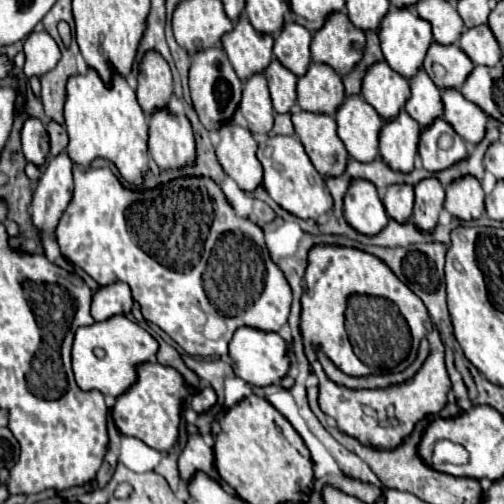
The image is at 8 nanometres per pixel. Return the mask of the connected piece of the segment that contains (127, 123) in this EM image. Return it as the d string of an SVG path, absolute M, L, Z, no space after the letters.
M96 70L78 74L68 80L68 98L64 104L64 120L70 136L68 156L88 166L94 158L108 158L120 170L120 176L140 188L148 174L148 122L136 100L136 92L122 76L114 76L112 88L106 88Z

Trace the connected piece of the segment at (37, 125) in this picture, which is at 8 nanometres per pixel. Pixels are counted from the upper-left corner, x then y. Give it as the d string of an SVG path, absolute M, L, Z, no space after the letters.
M28 118L22 128L22 150L28 162L44 168L44 160L50 154L50 138L44 124L36 118Z

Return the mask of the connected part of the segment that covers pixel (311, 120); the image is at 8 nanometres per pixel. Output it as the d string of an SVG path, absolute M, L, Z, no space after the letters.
M292 114L296 136L304 144L314 168L324 176L340 176L348 164L348 152L338 138L334 118L326 114Z

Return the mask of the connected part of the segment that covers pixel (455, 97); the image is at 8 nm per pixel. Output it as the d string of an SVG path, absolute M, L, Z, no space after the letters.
M444 90L444 120L464 138L464 142L480 144L486 134L486 114L466 100L458 90Z

